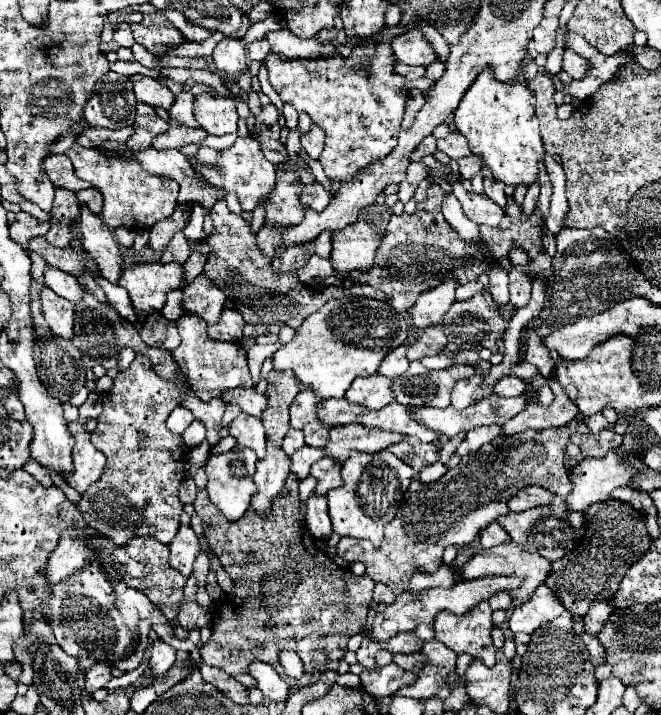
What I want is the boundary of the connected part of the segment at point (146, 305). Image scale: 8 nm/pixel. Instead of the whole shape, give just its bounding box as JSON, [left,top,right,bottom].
[118,263,180,315]

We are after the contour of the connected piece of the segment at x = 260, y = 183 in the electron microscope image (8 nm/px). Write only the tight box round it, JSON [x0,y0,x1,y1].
[194,135,276,211]

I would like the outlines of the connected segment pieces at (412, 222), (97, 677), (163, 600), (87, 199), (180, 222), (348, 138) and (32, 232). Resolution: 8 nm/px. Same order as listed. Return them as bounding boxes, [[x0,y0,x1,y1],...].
[[350,185,488,311],[86,663,112,693],[46,529,186,621],[76,187,102,213],[148,205,190,251],[264,27,406,181],[10,213,48,245]]

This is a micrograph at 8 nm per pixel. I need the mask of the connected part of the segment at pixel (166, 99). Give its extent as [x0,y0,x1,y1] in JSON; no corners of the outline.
[132,75,174,111]

